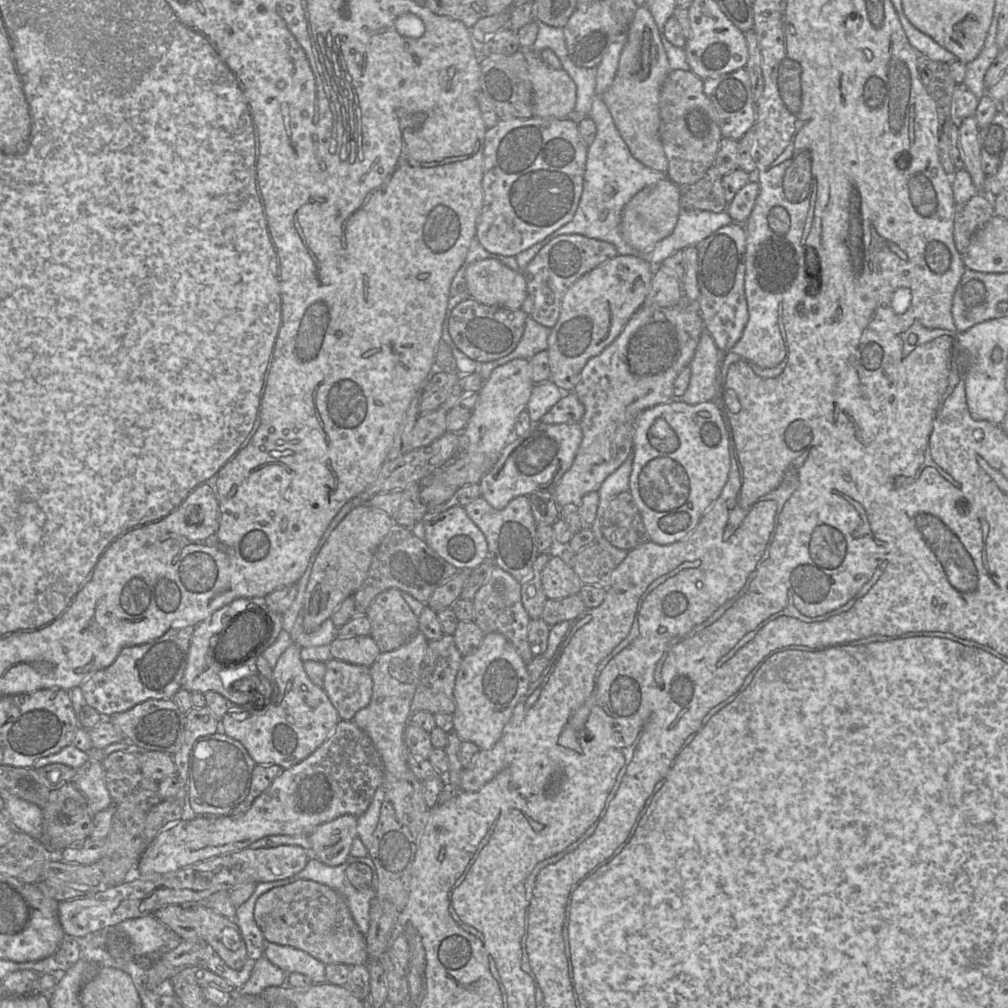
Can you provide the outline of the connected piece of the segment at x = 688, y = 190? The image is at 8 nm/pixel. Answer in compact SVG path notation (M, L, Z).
M715 167L709 168L697 182L681 187L682 209L725 212L728 201L722 186L722 176Z

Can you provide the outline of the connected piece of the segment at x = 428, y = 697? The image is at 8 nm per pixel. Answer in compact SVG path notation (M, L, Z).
M444 635L438 640L428 641L419 682L411 703L412 713L418 711L432 714L446 713L448 715L454 713L454 687L462 658L463 655L457 649L452 635Z

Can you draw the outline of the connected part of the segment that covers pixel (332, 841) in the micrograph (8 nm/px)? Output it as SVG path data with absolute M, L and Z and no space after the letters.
M342 815L319 825L309 836L311 859L329 866L346 862L357 838L357 817Z

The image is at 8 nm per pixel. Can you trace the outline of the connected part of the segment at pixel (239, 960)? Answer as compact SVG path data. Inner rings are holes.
M194 904L171 905L155 912L155 917L181 940L208 946L233 969L241 969L248 959L246 944L232 918L221 916L210 908Z

